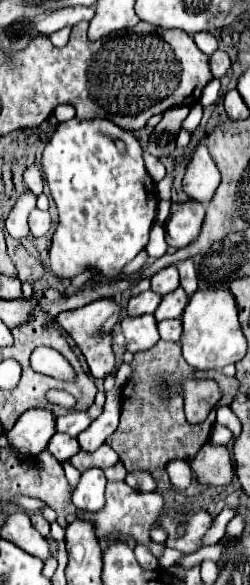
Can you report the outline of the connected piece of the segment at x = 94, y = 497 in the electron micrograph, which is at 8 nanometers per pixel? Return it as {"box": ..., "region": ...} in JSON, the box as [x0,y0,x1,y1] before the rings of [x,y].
{"box":[73,468,105,512],"region":[[[101,468],[85,470],[73,490],[73,504],[83,512],[99,512],[105,506],[105,482]]]}

